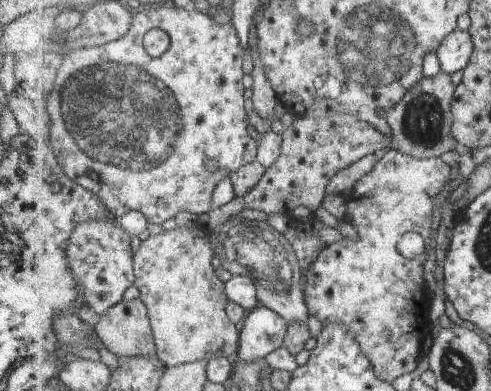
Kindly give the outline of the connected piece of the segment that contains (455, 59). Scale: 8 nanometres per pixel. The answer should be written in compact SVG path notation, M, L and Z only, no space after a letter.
M455 29L438 48L437 56L442 66L442 71L453 74L464 70L473 56L474 42L469 30Z

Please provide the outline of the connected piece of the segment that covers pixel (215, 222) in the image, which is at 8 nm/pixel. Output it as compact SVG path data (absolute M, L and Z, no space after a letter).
M331 114L325 117L298 117L283 133L281 155L261 178L261 182L246 196L230 197L228 203L217 210L201 216L199 223L215 233L241 210L248 208L268 214L291 214L297 206L303 206L312 213L319 210L331 178L382 148L390 148L392 135L383 135L367 120L355 114Z

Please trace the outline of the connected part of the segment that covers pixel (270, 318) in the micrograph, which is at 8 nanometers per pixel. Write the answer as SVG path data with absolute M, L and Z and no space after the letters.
M259 304L241 326L240 348L234 358L243 362L263 361L267 354L284 346L289 324L270 307Z

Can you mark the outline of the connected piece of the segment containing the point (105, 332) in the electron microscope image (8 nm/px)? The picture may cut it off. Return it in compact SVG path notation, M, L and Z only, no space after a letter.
M141 298L123 300L120 304L117 304L106 315L101 317L96 326L96 331L106 349L117 357L154 357L158 355L151 314L146 303Z

